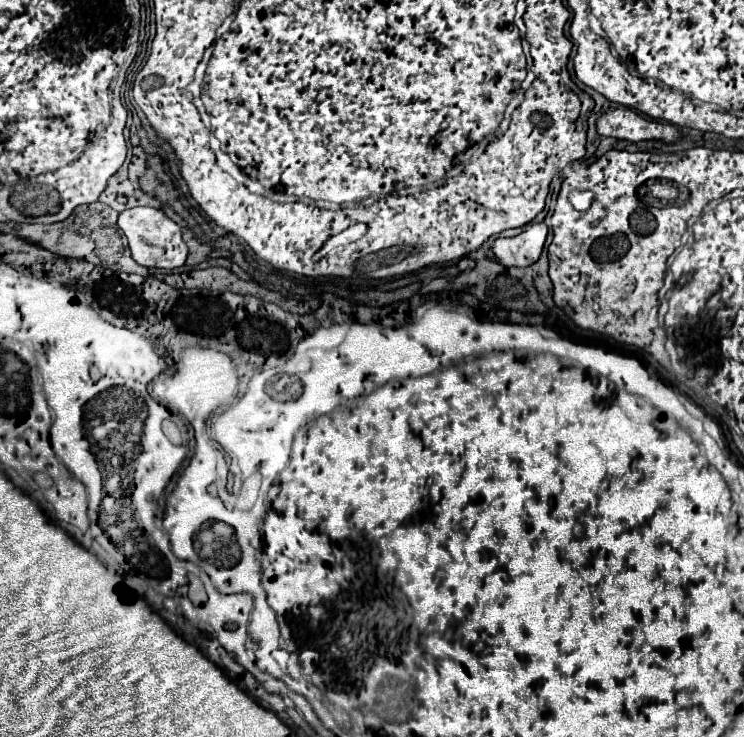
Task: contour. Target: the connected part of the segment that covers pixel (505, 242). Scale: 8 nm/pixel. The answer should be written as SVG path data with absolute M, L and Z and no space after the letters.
M530 223L520 235L512 239L498 237L492 245L492 251L502 265L526 267L538 261L542 247L546 243L546 235L548 227L544 223Z

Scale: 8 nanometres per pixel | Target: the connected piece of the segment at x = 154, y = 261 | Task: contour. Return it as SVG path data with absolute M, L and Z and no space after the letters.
M132 207L118 215L116 225L124 231L132 257L138 265L158 267L158 269L176 269L184 265L188 247L182 241L182 229L164 211L152 209L152 207Z

